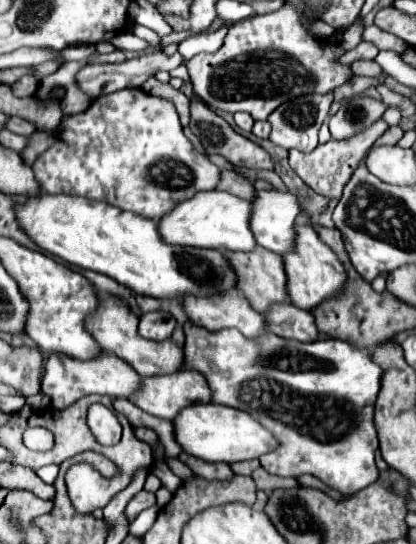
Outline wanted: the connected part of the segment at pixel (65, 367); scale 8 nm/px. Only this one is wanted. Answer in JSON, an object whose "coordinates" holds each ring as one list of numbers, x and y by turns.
{"coordinates":[[106,351,98,353,94,361,74,361,74,357,54,357,54,353,48,353,44,379,42,379,42,391,52,397,52,407,56,409,66,409,68,405,92,393,126,399,138,389,138,385,140,385,140,375,126,361]]}

